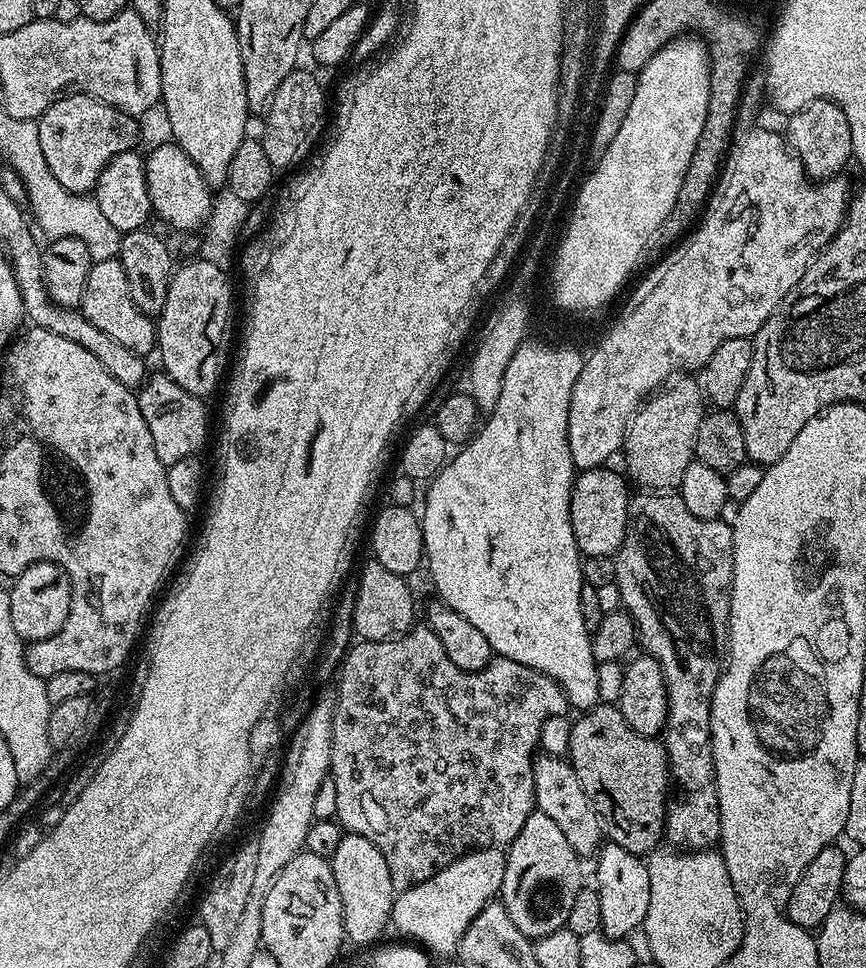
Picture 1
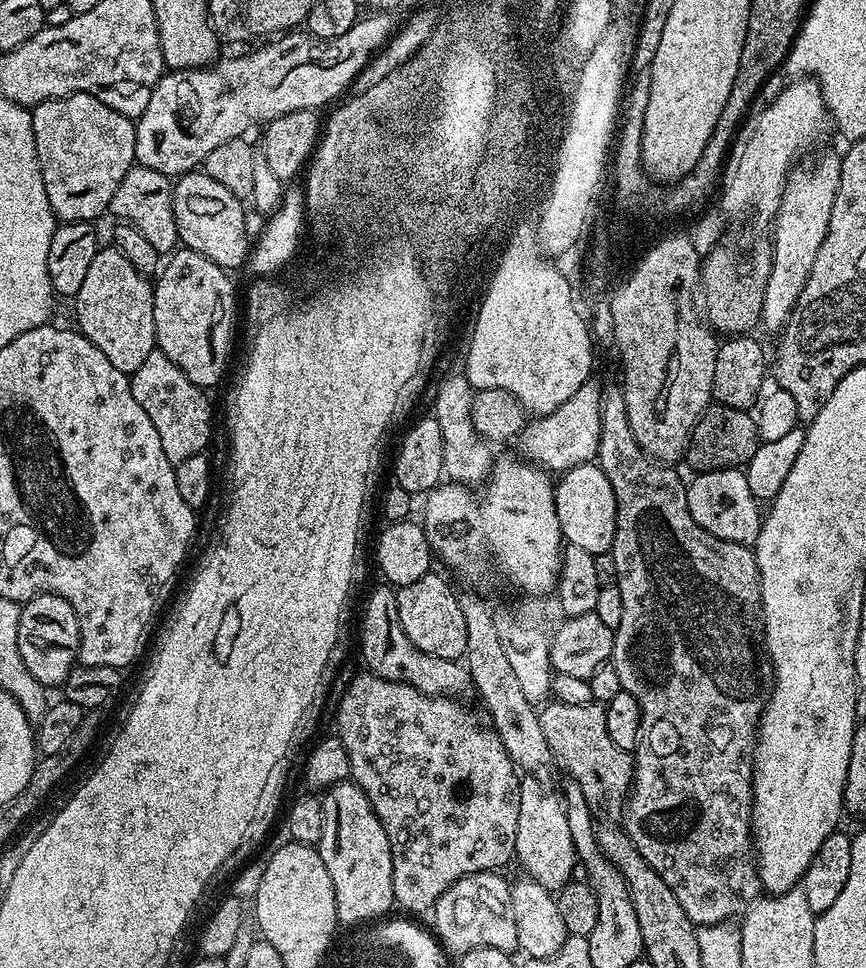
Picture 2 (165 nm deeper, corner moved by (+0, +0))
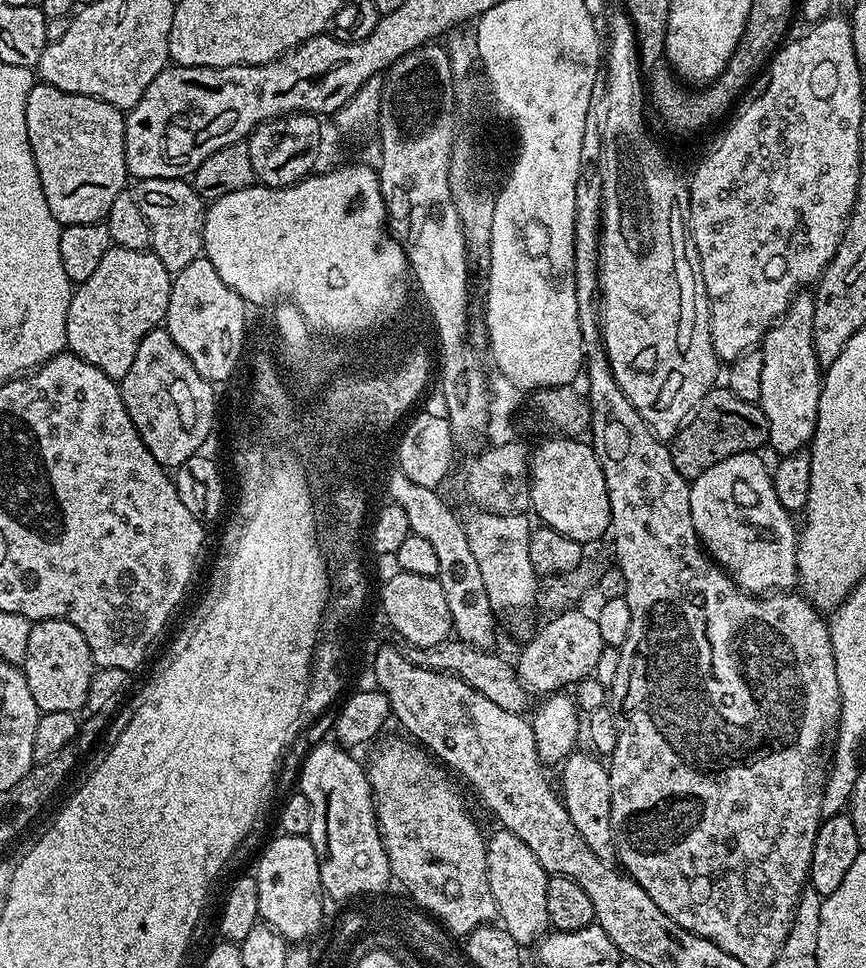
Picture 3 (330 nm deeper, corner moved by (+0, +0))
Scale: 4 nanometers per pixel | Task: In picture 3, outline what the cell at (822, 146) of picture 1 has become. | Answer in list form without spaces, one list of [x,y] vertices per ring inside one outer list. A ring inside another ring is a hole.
[[[801,290],[792,297],[784,315],[765,334],[758,351],[762,354],[760,408],[768,419],[768,444],[780,456],[805,451],[816,435],[816,419],[822,387],[822,362],[814,350],[813,293]]]

